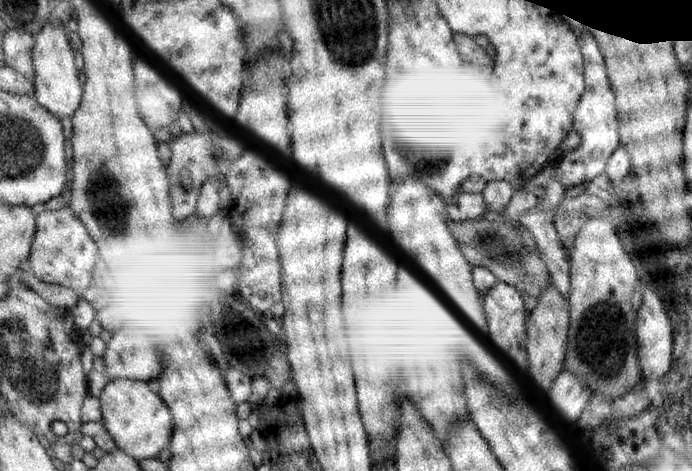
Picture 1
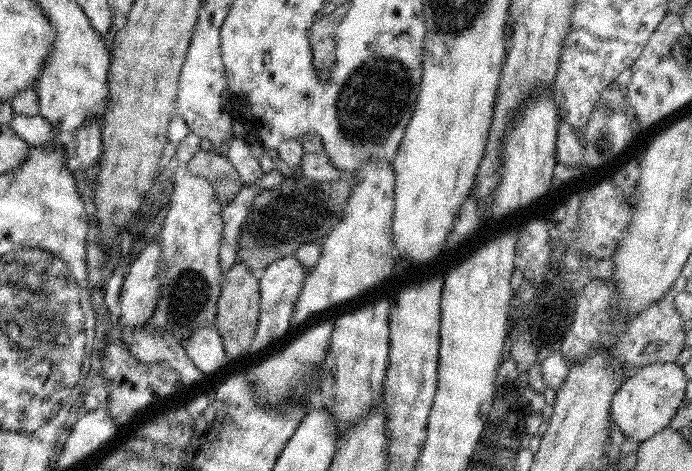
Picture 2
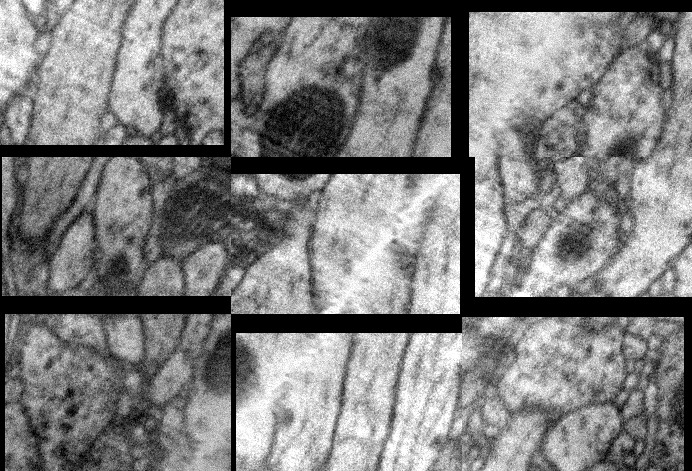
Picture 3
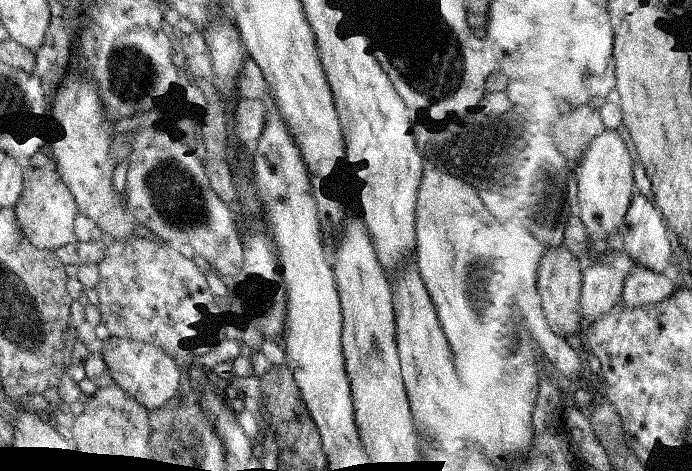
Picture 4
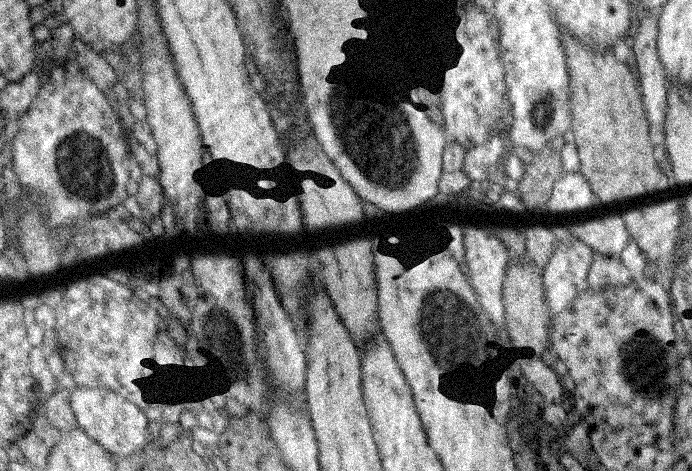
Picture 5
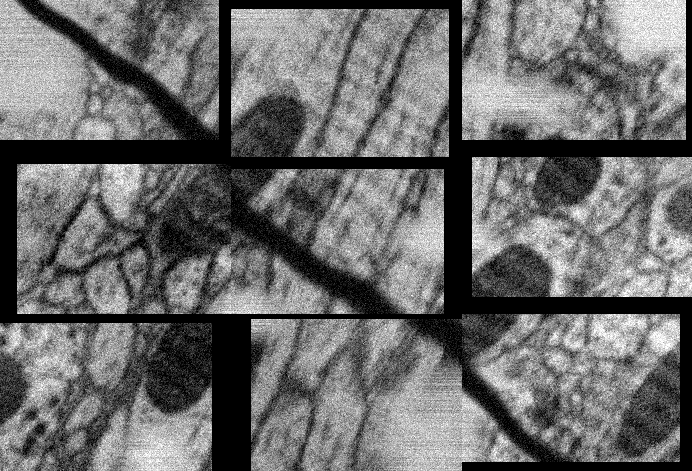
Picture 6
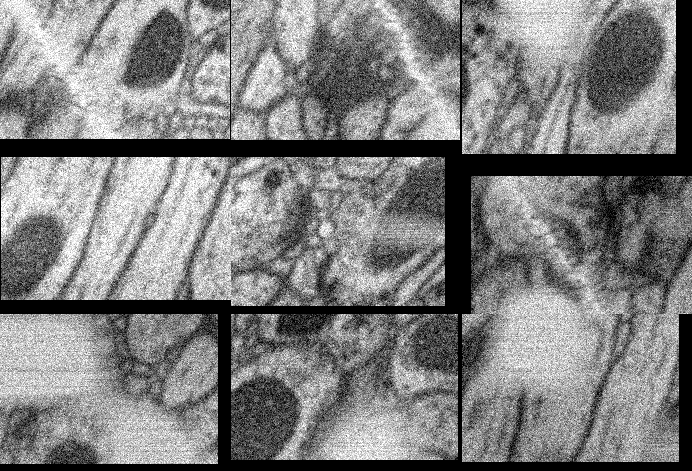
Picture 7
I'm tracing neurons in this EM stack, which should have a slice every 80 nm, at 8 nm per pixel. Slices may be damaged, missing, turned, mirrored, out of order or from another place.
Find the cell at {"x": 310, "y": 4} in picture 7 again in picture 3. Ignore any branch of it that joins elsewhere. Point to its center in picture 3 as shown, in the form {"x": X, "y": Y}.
{"x": 123, "y": 212}

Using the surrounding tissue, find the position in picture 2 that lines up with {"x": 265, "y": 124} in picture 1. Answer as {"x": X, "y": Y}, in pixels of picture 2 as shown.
{"x": 525, "y": 95}

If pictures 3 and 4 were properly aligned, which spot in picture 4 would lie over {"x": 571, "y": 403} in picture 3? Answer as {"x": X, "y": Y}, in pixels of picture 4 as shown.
{"x": 151, "y": 336}

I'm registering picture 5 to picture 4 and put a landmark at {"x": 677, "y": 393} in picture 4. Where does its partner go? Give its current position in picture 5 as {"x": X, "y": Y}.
{"x": 646, "y": 397}

